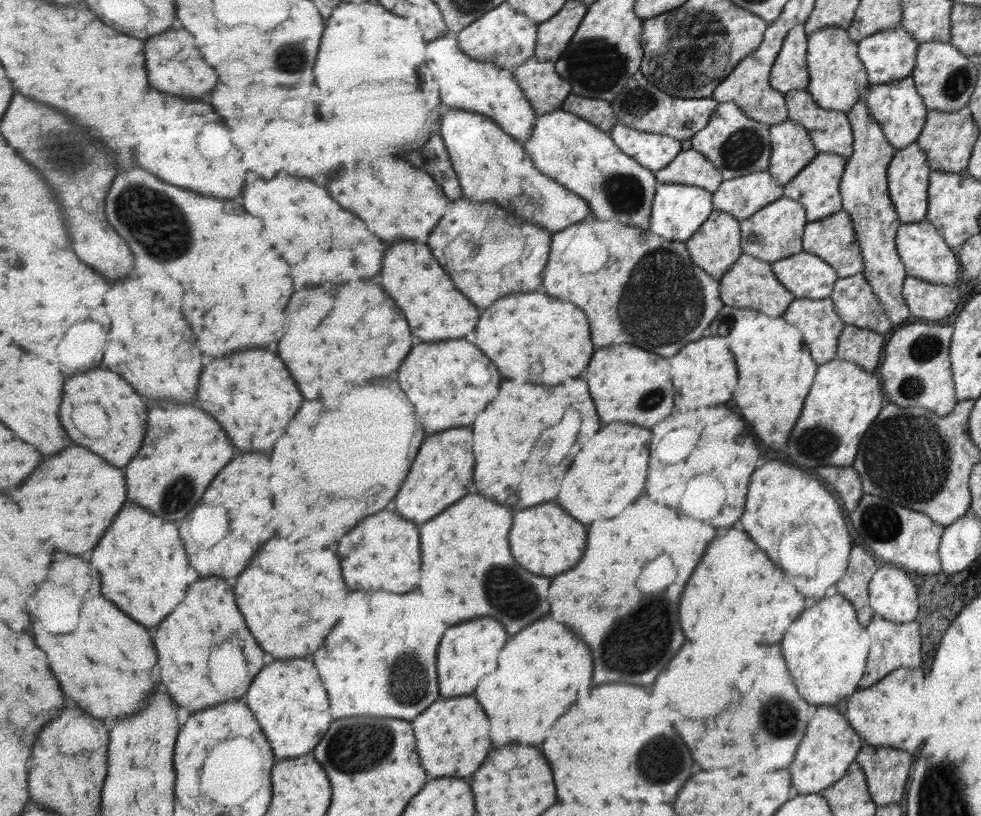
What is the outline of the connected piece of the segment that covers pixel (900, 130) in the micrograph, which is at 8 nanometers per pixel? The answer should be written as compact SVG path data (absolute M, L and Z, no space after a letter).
M911 75L888 84L869 85L870 90L865 94L867 109L879 126L888 144L899 150L915 142L925 122L926 109L919 94L915 91Z

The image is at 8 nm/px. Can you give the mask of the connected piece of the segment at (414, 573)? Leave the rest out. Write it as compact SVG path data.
M379 512L361 520L341 538L339 554L345 566L345 582L351 590L389 590L411 592L421 580L421 534L417 524L397 512Z

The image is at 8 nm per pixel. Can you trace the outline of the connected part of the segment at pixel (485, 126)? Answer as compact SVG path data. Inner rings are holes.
M451 107L441 115L438 130L467 199L478 203L495 201L501 207L515 211L515 215L537 222L553 233L592 217L587 200L539 170L524 144L504 131L491 117Z

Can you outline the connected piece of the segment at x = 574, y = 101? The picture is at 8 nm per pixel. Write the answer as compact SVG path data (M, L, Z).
M572 92L560 108L587 119L587 121L592 122L602 131L609 133L620 122L617 115L614 114L612 102L599 98L586 98L583 95Z

